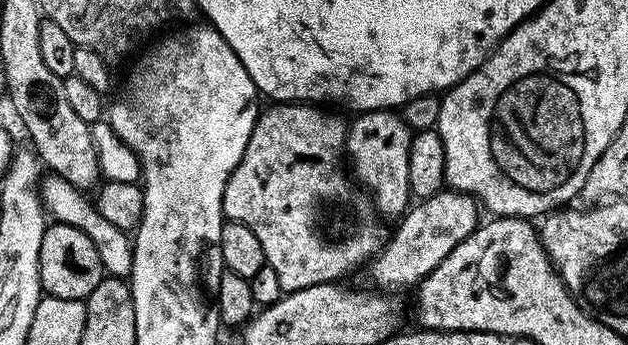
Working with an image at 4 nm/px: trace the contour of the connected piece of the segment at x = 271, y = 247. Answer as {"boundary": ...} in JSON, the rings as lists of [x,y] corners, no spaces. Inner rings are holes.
{"boundary":[[[274,103],[269,106],[271,109],[263,108],[258,114],[258,119],[255,121],[254,126],[252,127],[252,135],[248,139],[248,147],[244,147],[244,155],[240,159],[240,163],[236,167],[236,171],[232,171],[232,175],[228,179],[228,183],[224,187],[224,199],[222,200],[222,215],[226,221],[239,221],[244,223],[248,227],[252,227],[252,231],[256,231],[256,239],[260,239],[260,247],[264,247],[264,255],[266,256],[266,264],[272,267],[272,271],[276,271],[276,275],[280,279],[280,287],[282,288],[283,294],[292,293],[300,291],[301,288],[312,287],[314,284],[328,284],[330,282],[337,282],[340,277],[344,276],[345,273],[354,273],[362,264],[365,266],[367,262],[371,260],[381,250],[384,244],[384,237],[381,237],[378,234],[378,221],[380,222],[379,214],[374,208],[373,200],[351,178],[348,176],[346,178],[346,173],[342,170],[342,161],[344,162],[344,150],[346,147],[346,131],[348,128],[347,122],[344,120],[341,121],[334,113],[325,113],[325,108],[319,107],[314,103]]]}

